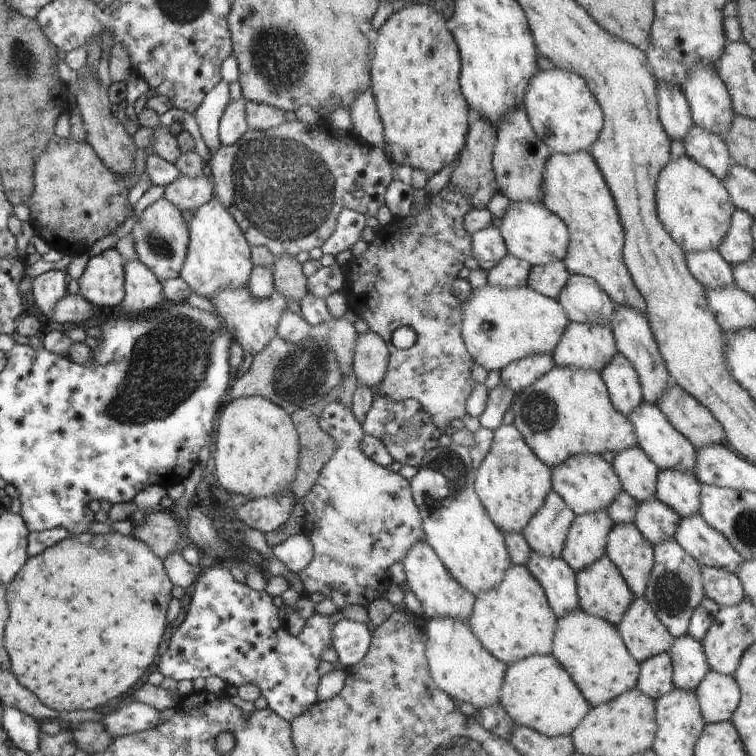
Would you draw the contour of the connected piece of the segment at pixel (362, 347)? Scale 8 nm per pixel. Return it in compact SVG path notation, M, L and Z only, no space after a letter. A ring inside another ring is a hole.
M368 331L362 336L357 335L352 367L358 384L375 391L384 380L389 354L386 342L378 334Z

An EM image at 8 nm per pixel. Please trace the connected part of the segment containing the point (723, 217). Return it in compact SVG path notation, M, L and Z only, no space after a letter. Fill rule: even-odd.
M688 155L670 161L660 170L656 183L656 206L664 230L682 248L685 256L690 252L718 250L720 242L730 230L735 209L724 183Z

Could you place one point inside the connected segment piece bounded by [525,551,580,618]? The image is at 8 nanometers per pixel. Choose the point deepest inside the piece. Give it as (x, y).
(557, 579)

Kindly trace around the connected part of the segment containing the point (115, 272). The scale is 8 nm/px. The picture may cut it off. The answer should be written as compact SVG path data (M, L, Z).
M116 247L106 249L99 255L89 258L84 273L78 279L79 293L94 306L118 309L124 300L125 258Z

